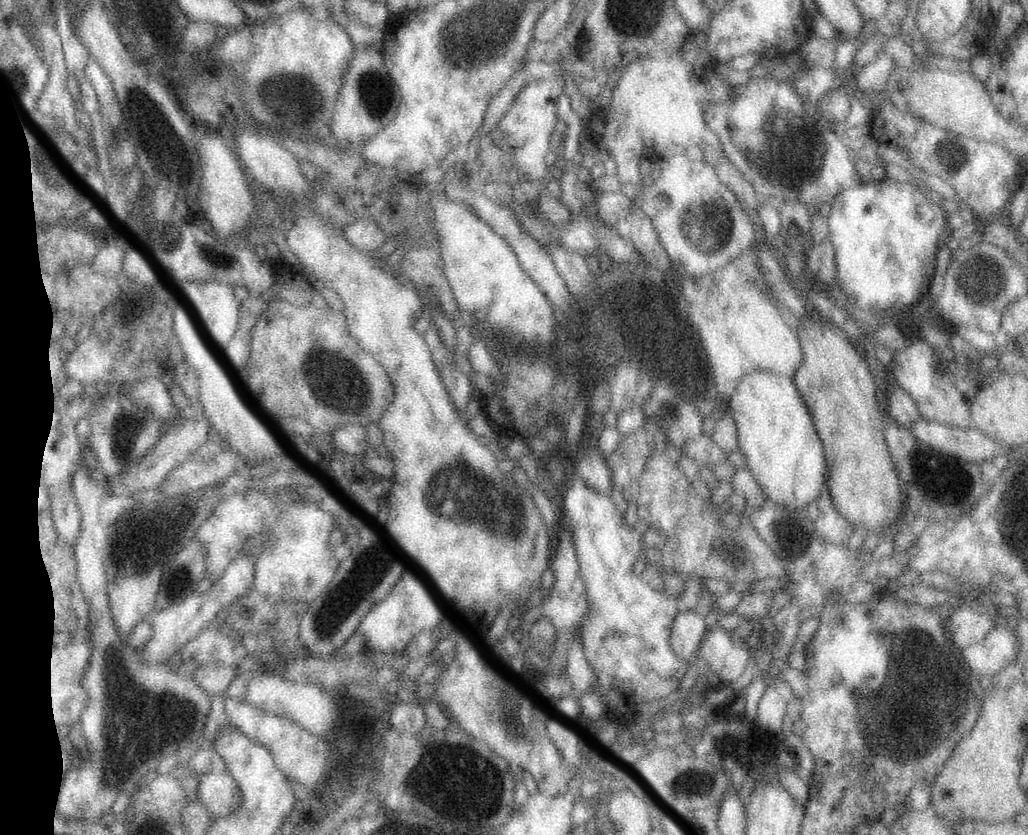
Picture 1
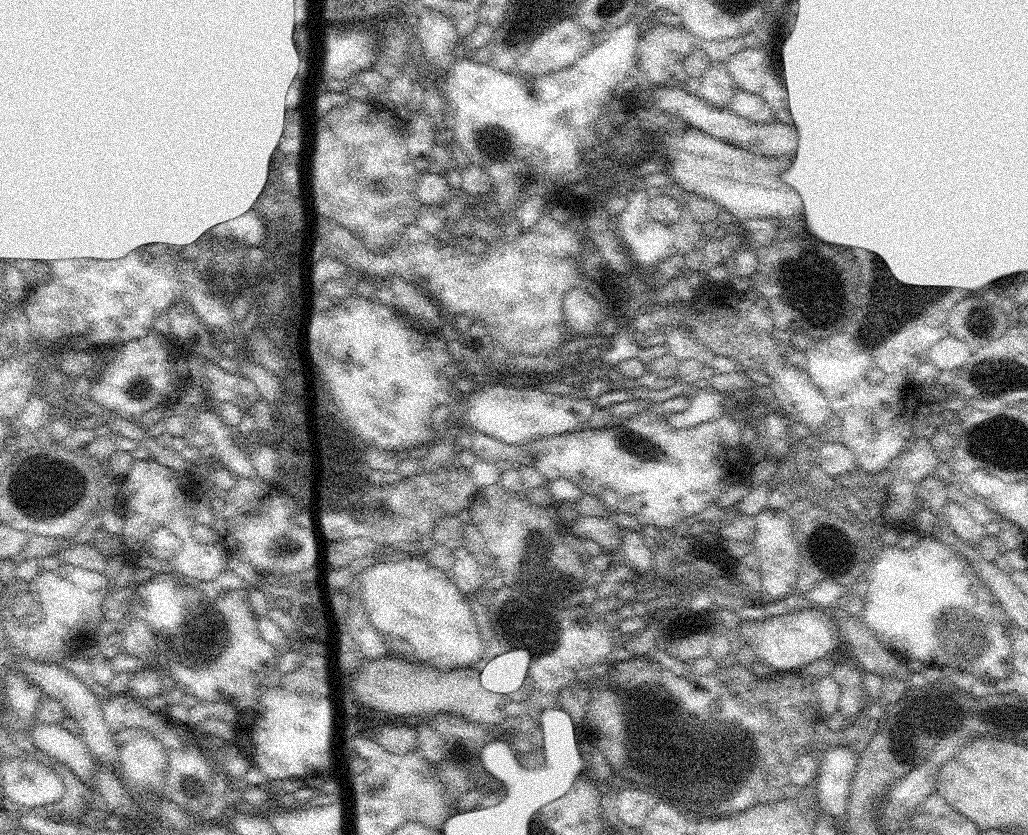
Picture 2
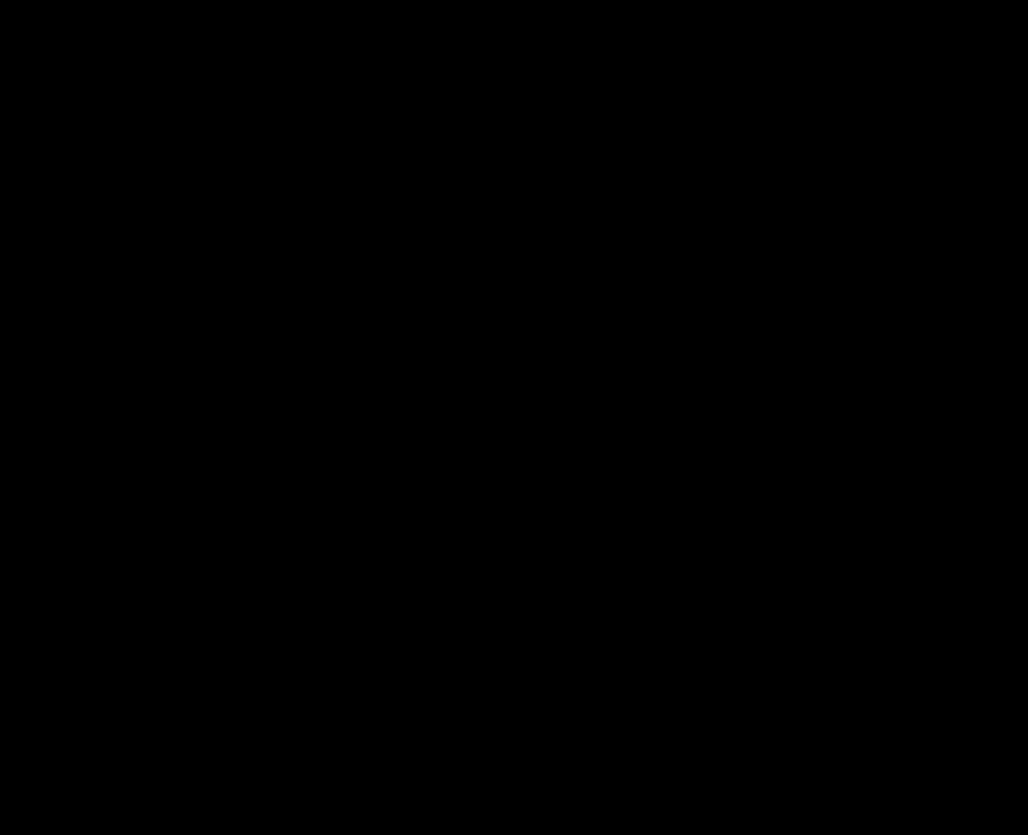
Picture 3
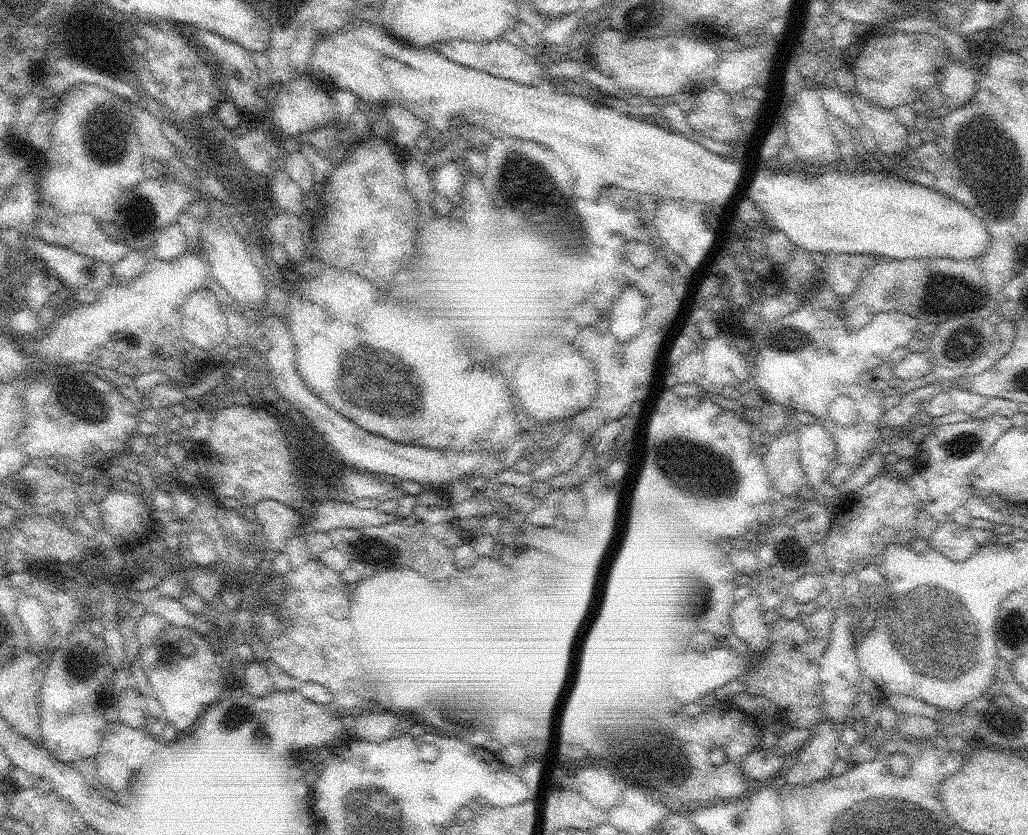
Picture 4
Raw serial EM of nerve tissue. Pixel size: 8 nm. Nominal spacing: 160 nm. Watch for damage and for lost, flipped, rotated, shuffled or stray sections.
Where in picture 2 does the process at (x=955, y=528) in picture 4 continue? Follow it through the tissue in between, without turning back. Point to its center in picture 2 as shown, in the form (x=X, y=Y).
(x=973, y=533)

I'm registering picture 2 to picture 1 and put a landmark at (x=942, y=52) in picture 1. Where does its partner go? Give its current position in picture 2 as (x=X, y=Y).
(x=81, y=779)

